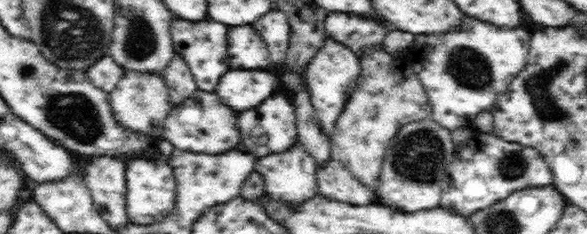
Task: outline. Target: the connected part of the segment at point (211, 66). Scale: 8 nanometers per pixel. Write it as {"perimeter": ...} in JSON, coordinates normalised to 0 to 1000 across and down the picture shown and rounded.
{"perimeter":[[[295,77],[290,103],[290,154],[295,171],[296,222],[308,231],[317,261],[339,385],[365,393],[375,329],[388,308],[388,239],[385,239],[385,137],[388,111],[371,103],[365,81],[351,77],[344,94]]]}

